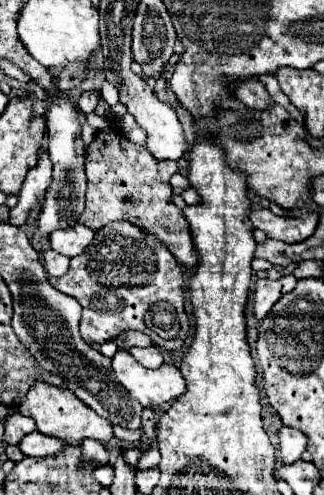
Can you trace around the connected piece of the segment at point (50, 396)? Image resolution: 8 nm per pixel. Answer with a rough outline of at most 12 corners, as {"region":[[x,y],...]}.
{"region":[[34,382],[18,412],[78,446],[108,442],[112,424],[68,388]]}

